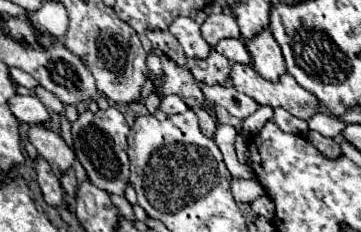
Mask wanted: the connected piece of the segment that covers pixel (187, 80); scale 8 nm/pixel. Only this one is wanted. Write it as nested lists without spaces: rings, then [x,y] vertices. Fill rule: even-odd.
[[[156,53],[148,55],[146,67],[148,71],[146,71],[146,83],[142,87],[142,99],[158,91],[162,97],[172,93],[182,97],[182,101],[194,111],[198,111],[204,105],[204,93],[200,89],[200,83],[196,81],[196,77],[190,73],[188,67],[182,67],[174,63],[170,57]],[[152,77],[162,79],[162,83],[154,85]]]

